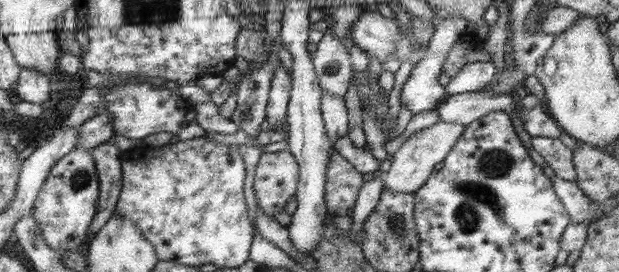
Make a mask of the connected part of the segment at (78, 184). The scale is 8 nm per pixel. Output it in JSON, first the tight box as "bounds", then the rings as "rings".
{"bounds":[32,147,101,255],"rings":[[[76,147],[73,152],[62,157],[50,171],[34,202],[32,216],[41,225],[42,236],[54,250],[62,255],[68,251],[82,252],[85,248],[85,240],[90,236],[90,224],[97,216],[100,199],[101,182],[96,162],[90,152]]]}

